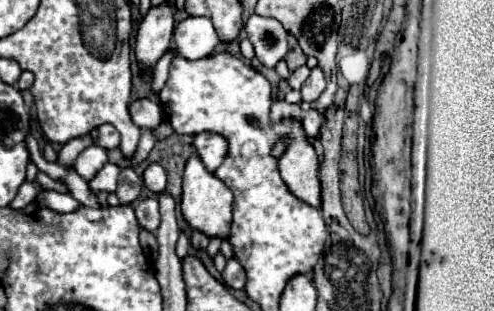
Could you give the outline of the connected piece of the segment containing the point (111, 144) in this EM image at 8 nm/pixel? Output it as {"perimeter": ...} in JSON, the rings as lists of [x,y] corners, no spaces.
{"perimeter":[[[101,125],[97,131],[99,131],[97,145],[101,145],[103,149],[115,149],[119,145],[119,133],[113,125]]]}

